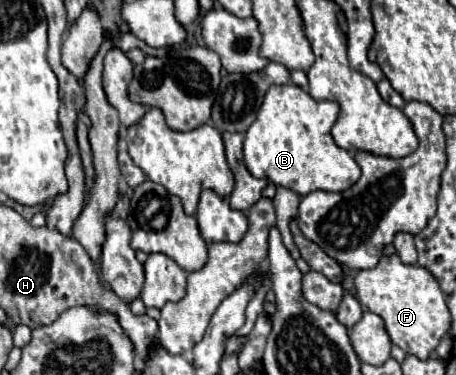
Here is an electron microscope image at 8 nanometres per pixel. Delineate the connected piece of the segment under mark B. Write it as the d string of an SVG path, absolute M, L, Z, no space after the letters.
M294 83L272 85L264 97L256 121L248 127L244 139L244 163L254 177L272 181L298 195L312 191L340 193L360 179L360 167L354 157L338 147L330 135L340 105L336 101L316 101Z

